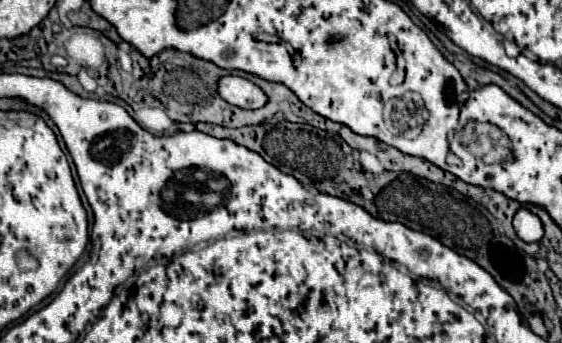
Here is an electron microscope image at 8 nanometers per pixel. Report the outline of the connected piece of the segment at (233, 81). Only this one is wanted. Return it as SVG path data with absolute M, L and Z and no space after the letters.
M240 76L222 78L218 82L218 92L228 104L238 106L242 110L258 110L268 102L266 94L256 84Z

